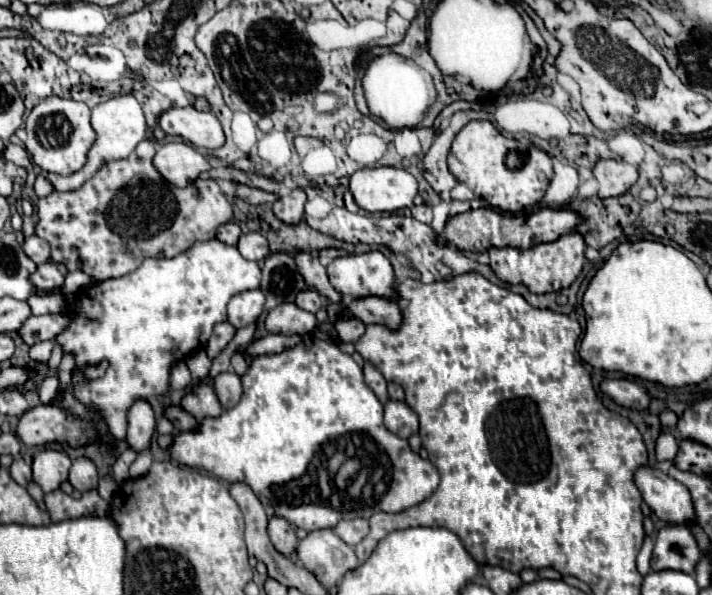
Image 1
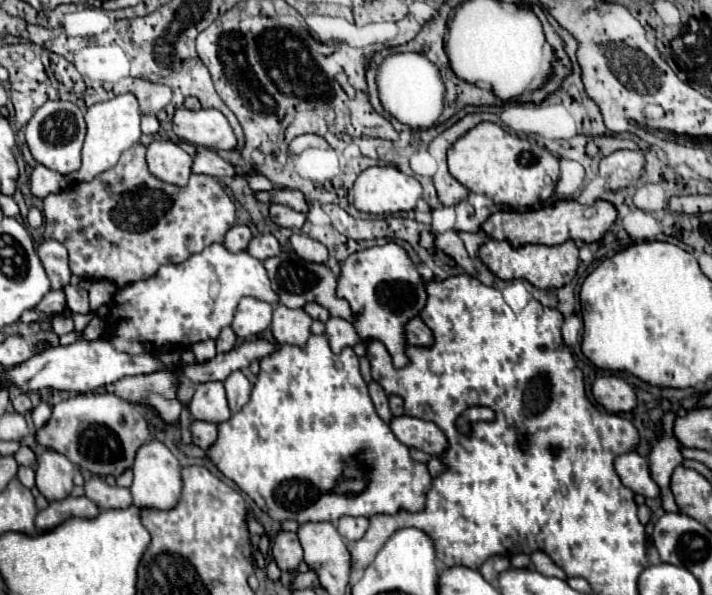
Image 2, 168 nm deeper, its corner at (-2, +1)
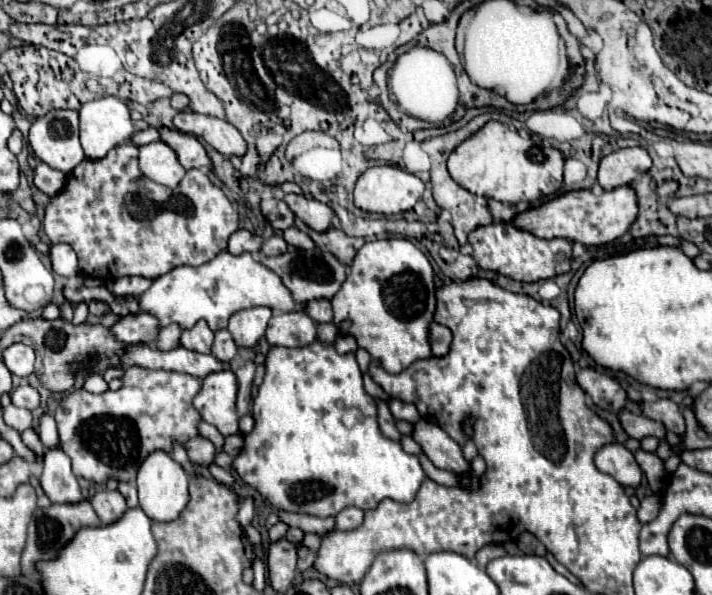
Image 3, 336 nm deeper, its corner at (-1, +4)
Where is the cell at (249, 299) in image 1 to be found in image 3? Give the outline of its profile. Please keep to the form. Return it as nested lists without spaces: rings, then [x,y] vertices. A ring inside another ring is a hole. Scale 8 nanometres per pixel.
[[[246,308],[230,318],[228,332],[238,346],[254,346],[266,332],[266,324],[272,316],[270,308]]]

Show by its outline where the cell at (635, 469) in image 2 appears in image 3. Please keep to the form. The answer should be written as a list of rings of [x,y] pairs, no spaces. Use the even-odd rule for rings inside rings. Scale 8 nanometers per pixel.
[[[608,444],[596,452],[596,466],[600,472],[610,474],[622,486],[638,488],[642,482],[642,470],[634,458],[634,454],[622,444]]]

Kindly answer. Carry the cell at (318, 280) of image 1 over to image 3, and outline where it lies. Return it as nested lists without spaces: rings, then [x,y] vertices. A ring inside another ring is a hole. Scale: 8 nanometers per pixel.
[[[296,226],[284,230],[284,240],[286,240],[288,244],[300,248],[300,250],[314,250],[314,242],[312,242],[312,238],[310,238],[308,234],[300,232]]]

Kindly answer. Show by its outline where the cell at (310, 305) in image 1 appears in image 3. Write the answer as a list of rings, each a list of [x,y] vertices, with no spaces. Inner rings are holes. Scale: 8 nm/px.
[[[312,300],[306,304],[306,314],[316,322],[332,322],[330,300]]]

